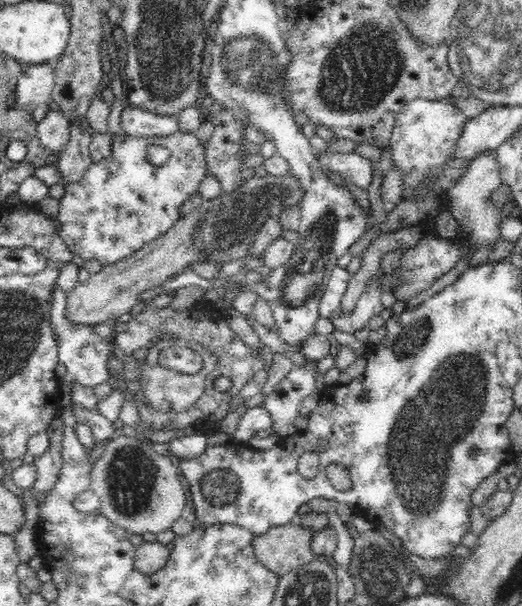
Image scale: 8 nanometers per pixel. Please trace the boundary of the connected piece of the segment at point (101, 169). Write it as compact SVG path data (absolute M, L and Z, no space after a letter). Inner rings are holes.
M180 131L168 137L139 137L125 134L113 137L112 155L93 163L84 177L76 183L65 184L65 194L60 200L60 212L56 218L57 231L73 254L82 259L97 259L102 266L109 266L147 246L163 233L172 229L180 221L178 209L182 203L196 195L200 182L208 175L205 145L201 145L194 131ZM162 145L171 152L170 160L164 165L152 165L148 162L148 147Z

